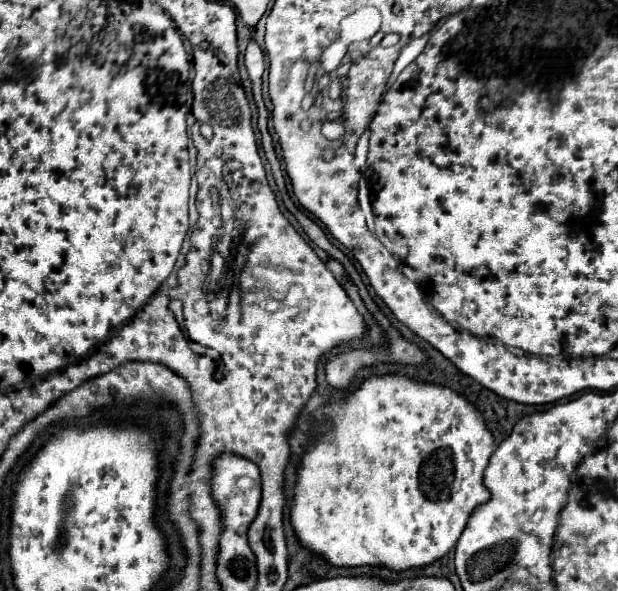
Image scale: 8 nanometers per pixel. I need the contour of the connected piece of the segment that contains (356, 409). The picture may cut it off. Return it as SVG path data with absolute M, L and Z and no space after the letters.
M384 375L384 377L366 379L340 405L328 405L328 407L320 409L316 413L316 421L320 421L322 415L328 415L328 419L330 419L328 427L332 431L328 435L324 435L320 441L316 441L302 457L302 467L298 469L298 481L292 491L294 499L292 499L290 521L292 521L292 527L298 535L298 539L302 541L302 545L308 547L310 551L322 555L326 561L330 561L336 567L386 565L394 571L402 571L402 569L410 569L410 567L424 567L424 565L434 563L440 557L444 557L456 545L474 507L488 501L488 497L490 497L488 489L482 483L482 475L484 475L488 459L494 451L494 439L492 439L492 433L488 431L480 411L476 407L472 407L462 395L454 393L448 387L418 383L418 381L402 377L402 375Z

